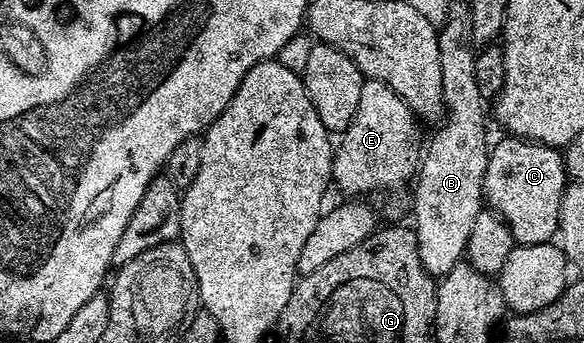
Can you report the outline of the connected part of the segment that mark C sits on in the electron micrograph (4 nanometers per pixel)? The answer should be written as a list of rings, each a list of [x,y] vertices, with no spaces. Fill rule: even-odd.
[[[507,135],[498,145],[489,149],[488,166],[484,170],[484,186],[482,195],[489,211],[498,213],[510,227],[514,235],[515,245],[548,244],[558,235],[558,219],[562,196],[566,193],[568,177],[563,153],[547,144],[539,144],[537,140],[523,140],[521,136]]]

